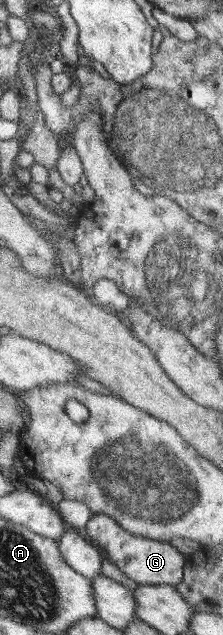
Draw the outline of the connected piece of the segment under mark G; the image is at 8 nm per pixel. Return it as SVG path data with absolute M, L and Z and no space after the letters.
M94 513L88 522L86 534L101 550L105 559L111 560L125 577L139 585L176 585L181 582L183 556L169 542L149 540L141 535L133 535L105 513Z

